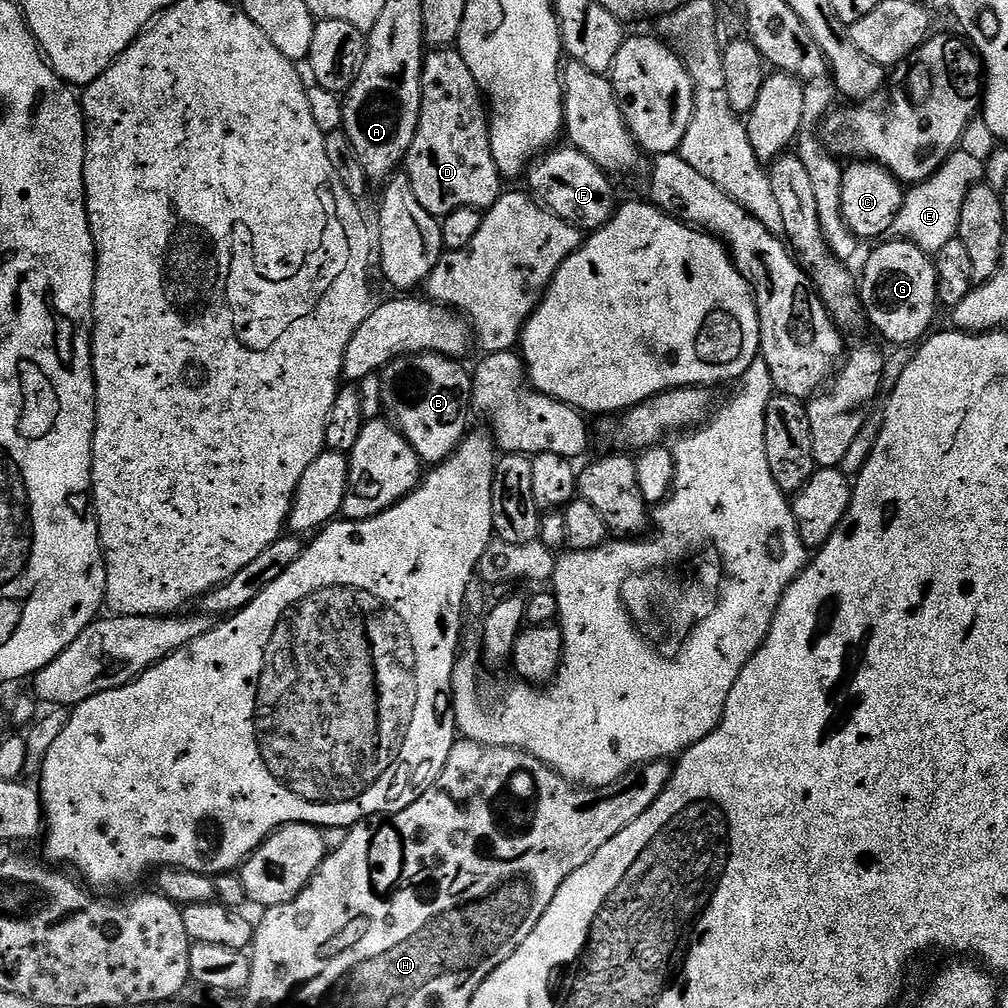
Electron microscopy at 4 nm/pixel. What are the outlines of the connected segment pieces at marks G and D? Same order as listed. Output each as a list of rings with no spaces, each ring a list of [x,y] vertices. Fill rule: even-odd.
[[[892,238],[888,242],[875,245],[877,248],[864,264],[864,277],[861,275],[858,280],[864,315],[867,323],[873,324],[890,345],[916,346],[933,331],[932,323],[940,304],[936,265],[929,253],[908,240]]]
[[[449,46],[429,51],[425,55],[422,70],[420,121],[406,157],[406,175],[410,186],[414,186],[414,198],[422,202],[422,210],[437,218],[449,216],[454,210],[463,208],[486,210],[502,195],[502,177],[494,162],[489,131],[490,116],[480,87],[478,82],[474,82],[474,74],[470,74],[470,66],[466,66],[459,50]]]

